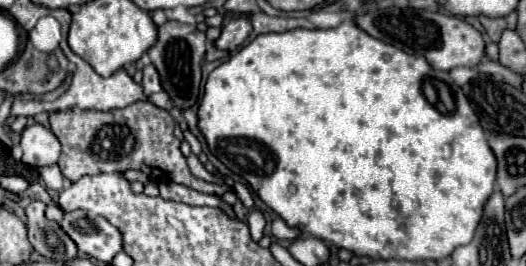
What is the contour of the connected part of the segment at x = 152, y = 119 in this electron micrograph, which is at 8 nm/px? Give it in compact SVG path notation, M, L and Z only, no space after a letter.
M133 102L123 110L93 112L93 110L65 110L49 114L51 132L61 142L59 168L63 176L71 182L77 182L87 174L115 172L115 170L141 170L151 176L155 182L177 182L193 190L221 196L233 188L227 184L215 184L199 180L191 174L185 156L181 154L181 142L175 138L175 120L173 116L151 104Z

